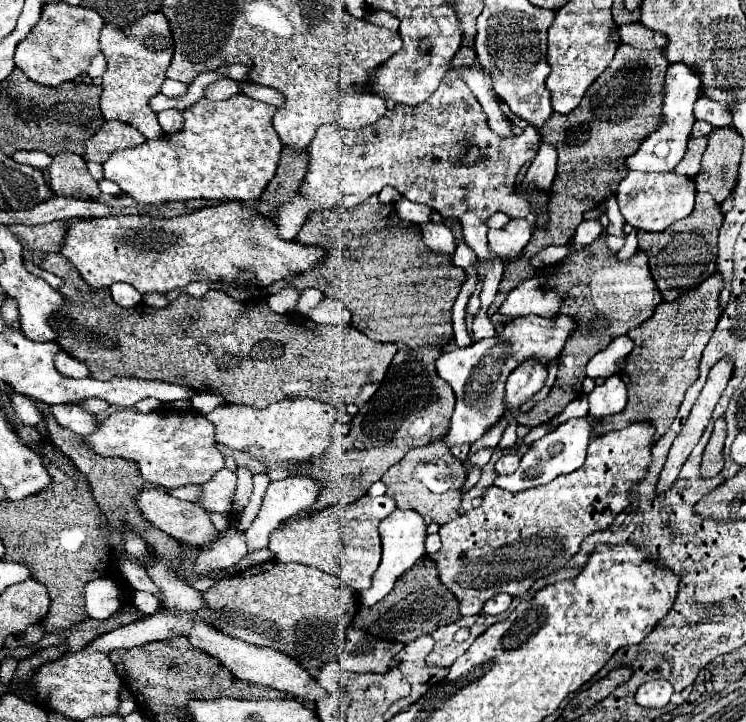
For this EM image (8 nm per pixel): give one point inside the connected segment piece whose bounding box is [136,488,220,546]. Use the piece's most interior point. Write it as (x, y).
(187, 522)

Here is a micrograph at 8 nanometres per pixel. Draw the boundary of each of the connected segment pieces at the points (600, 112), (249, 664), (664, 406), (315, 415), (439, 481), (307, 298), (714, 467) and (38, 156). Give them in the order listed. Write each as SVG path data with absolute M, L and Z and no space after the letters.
M620 44L614 60L588 88L582 102L570 114L554 112L548 124L540 130L542 140L556 146L558 150L558 172L548 200L548 224L546 228L532 232L532 240L524 248L522 258L506 262L496 300L488 308L488 316L492 316L500 308L512 288L536 274L536 270L528 264L530 256L546 246L568 244L570 236L574 236L578 224L582 222L582 214L600 206L608 192L616 192L616 184L628 172L624 166L624 158L638 150L650 128L656 128L656 124L660 124L666 68L668 60L664 58L660 48L640 50L628 44Z
M194 620L192 632L188 638L194 648L200 648L200 650L208 652L210 656L218 658L240 680L246 680L250 684L264 684L264 686L270 686L276 690L284 690L284 692L292 694L294 698L308 700L308 702L316 702L318 698L324 696L324 690L318 686L318 682L300 664L296 664L296 660L284 656L282 652L276 652L274 648L260 648L260 646L252 646L240 638L224 636L224 632L212 628L212 624L206 624L202 620Z
M714 272L708 280L700 286L692 288L692 292L684 292L684 296L662 302L656 306L656 312L640 324L640 328L632 328L628 336L634 340L634 350L626 358L626 368L620 374L628 388L628 404L622 412L604 416L604 420L594 422L594 432L608 432L620 430L632 422L652 422L656 426L658 440L672 424L678 406L682 404L684 392L696 382L698 378L698 364L704 346L708 344L716 322L722 314L718 296L724 288L720 272Z
M290 398L274 402L264 410L256 410L252 406L222 404L220 408L214 408L206 418L216 424L216 440L258 442L258 448L248 444L246 450L268 464L268 476L272 480L284 480L288 476L284 464L308 462L312 456L320 456L330 450L330 426L336 422L338 414L340 412L334 406L320 400Z
M444 438L432 440L420 448L412 448L406 456L394 464L384 476L386 496L390 496L398 508L418 512L426 524L446 524L458 518L458 508L462 502L462 486L466 482L466 466L450 454L450 448L444 444Z
M308 288L308 290L304 290L304 292L300 294L300 300L298 300L298 304L296 304L296 312L308 316L308 310L316 308L321 300L324 300L324 294L322 294L320 290Z
M718 418L714 422L712 436L704 448L704 456L702 456L702 464L700 464L702 478L714 478L716 474L720 474L720 470L724 466L724 458L722 458L724 438L726 438L726 422L724 422L724 418Z
M18 150L18 152L14 152L12 158L20 164L30 164L32 168L38 168L38 170L46 170L52 164L52 158L38 150Z

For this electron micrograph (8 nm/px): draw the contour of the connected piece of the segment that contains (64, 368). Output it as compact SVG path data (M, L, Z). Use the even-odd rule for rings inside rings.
M60 350L56 356L54 356L54 366L56 370L62 374L62 376L68 376L68 378L86 378L90 372L86 368L86 364L82 364L80 360L68 356L64 350Z

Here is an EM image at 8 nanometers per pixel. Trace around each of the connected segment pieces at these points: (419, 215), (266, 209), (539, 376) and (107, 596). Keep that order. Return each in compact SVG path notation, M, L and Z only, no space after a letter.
M402 197L400 202L395 203L396 214L401 220L409 220L411 223L424 226L432 222L434 210L430 210L424 204L410 202L407 198Z
M284 148L276 176L260 196L256 210L262 216L264 214L270 216L272 212L276 212L280 204L292 200L292 196L300 192L300 184L304 182L306 172L308 172L308 150L296 156L296 152L288 152L288 148Z
M524 360L524 364L518 364L506 382L506 402L504 402L506 412L510 408L520 408L528 398L532 398L544 386L546 376L548 376L548 364L540 364L538 360Z
M102 576L86 586L86 610L90 618L106 620L122 608L122 588L110 578Z

